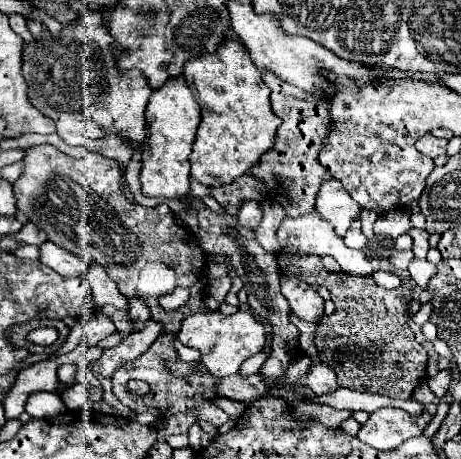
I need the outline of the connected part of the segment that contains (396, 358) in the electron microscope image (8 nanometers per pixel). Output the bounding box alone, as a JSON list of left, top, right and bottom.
[305,269,427,399]

